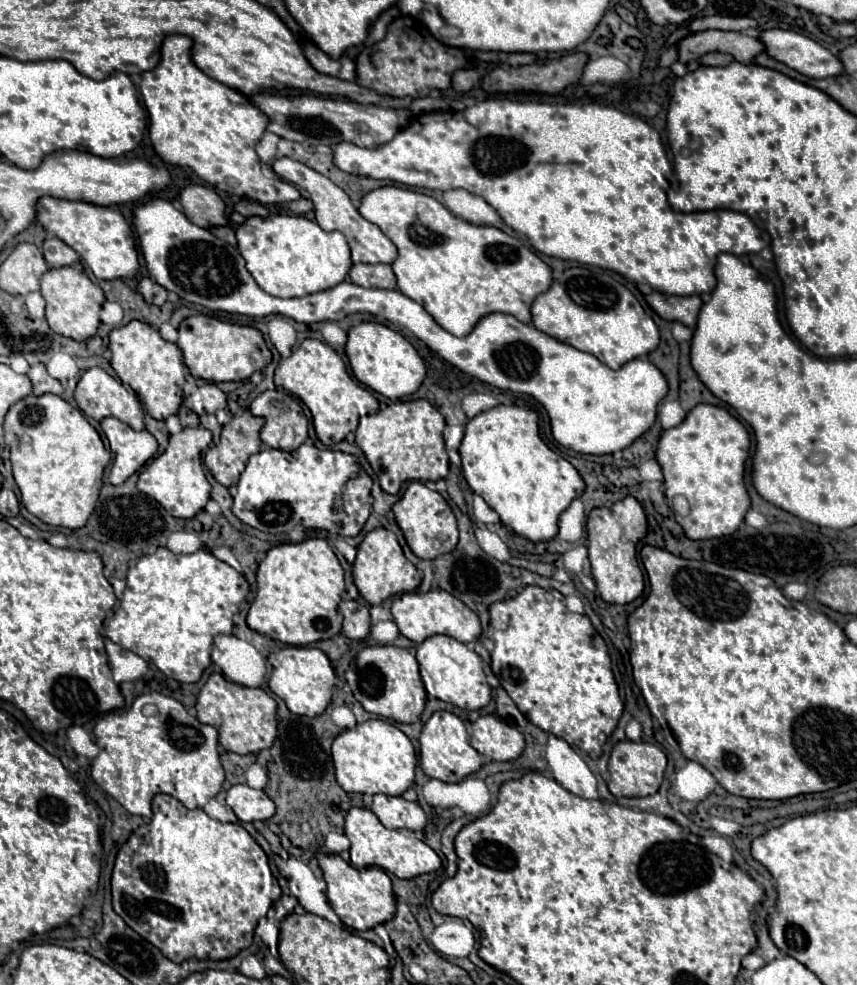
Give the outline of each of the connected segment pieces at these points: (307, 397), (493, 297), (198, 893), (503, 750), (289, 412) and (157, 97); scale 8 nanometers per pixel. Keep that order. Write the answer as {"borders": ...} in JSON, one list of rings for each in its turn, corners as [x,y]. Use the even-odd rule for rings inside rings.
{"borders":[[[[304,339],[288,359],[280,361],[274,373],[274,383],[304,401],[312,413],[318,439],[328,447],[338,445],[348,433],[356,431],[362,415],[372,415],[378,411],[376,397],[368,389],[354,383],[342,357],[330,345],[318,339]]],[[[394,185],[380,187],[364,195],[358,211],[364,219],[378,225],[384,235],[388,235],[388,239],[398,247],[398,259],[392,263],[392,271],[398,279],[398,289],[410,299],[416,299],[416,303],[420,303],[436,319],[436,323],[440,323],[440,327],[456,337],[468,335],[484,315],[496,311],[514,315],[522,323],[530,323],[532,301],[552,285],[550,267],[526,245],[522,245],[520,239],[510,237],[496,227],[472,225],[456,217],[430,195]]],[[[156,795],[152,799],[152,821],[130,835],[118,851],[112,871],[114,911],[174,963],[190,957],[230,959],[242,949],[248,949],[258,919],[268,913],[281,894],[266,853],[242,825],[220,823],[210,819],[202,809],[190,811],[172,795]]],[[[484,715],[472,725],[470,745],[490,761],[512,761],[524,751],[524,735],[496,715]]],[[[264,391],[252,401],[250,411],[266,421],[260,431],[266,447],[296,451],[308,439],[308,419],[300,403],[286,391]]],[[[168,35],[164,39],[162,61],[156,69],[142,73],[140,93],[150,117],[152,145],[166,163],[188,167],[216,189],[246,195],[264,205],[300,199],[292,183],[268,179],[262,173],[256,145],[270,123],[268,115],[254,107],[246,95],[202,73],[192,61],[190,37]]]]}

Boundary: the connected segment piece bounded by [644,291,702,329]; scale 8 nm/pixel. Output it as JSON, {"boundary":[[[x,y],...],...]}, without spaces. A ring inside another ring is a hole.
{"boundary":[[[650,293],[644,297],[646,303],[666,321],[680,321],[686,327],[694,329],[698,321],[698,311],[702,307],[700,295],[688,295],[688,297],[676,297],[676,295],[664,295],[664,293]]]}

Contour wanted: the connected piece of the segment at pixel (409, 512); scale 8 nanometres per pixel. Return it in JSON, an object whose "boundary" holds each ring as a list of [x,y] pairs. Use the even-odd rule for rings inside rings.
{"boundary":[[[412,481],[406,489],[406,493],[400,497],[398,503],[394,503],[392,507],[394,517],[398,527],[402,529],[406,543],[410,545],[412,553],[420,559],[434,559],[438,555],[450,553],[456,543],[458,543],[458,525],[456,525],[456,517],[450,509],[450,505],[446,503],[446,499],[438,493],[428,489],[424,483],[420,481]]]}

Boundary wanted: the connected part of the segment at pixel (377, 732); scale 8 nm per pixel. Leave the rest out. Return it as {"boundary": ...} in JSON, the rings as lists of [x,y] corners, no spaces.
{"boundary":[[[370,719],[340,733],[332,743],[332,759],[336,781],[346,793],[402,795],[414,783],[414,745],[398,727],[384,719]]]}

